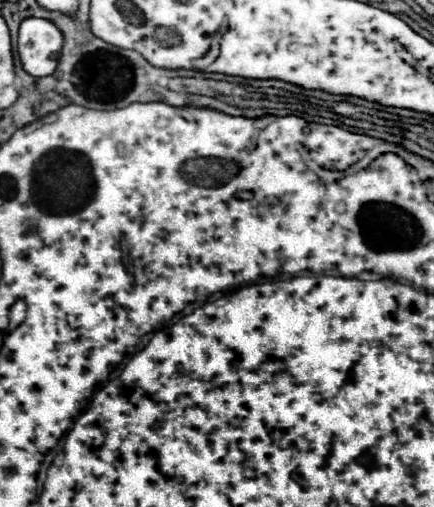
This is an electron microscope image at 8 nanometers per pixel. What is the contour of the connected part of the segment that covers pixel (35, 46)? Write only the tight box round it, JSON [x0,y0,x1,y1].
[17,18,63,76]

